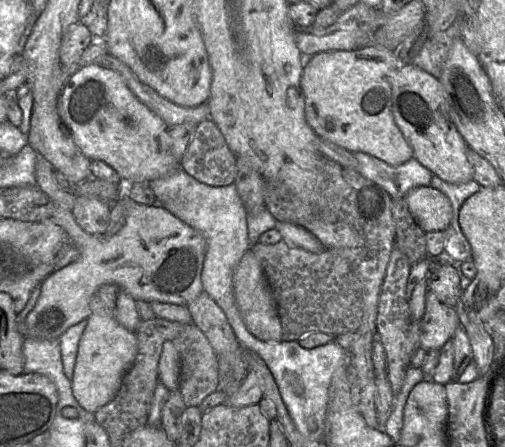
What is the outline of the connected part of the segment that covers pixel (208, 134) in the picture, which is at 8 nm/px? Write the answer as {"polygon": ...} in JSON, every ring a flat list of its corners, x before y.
{"polygon":[[209,117,201,121,180,159,180,167,211,186,234,183,237,157,230,150,218,126]]}

